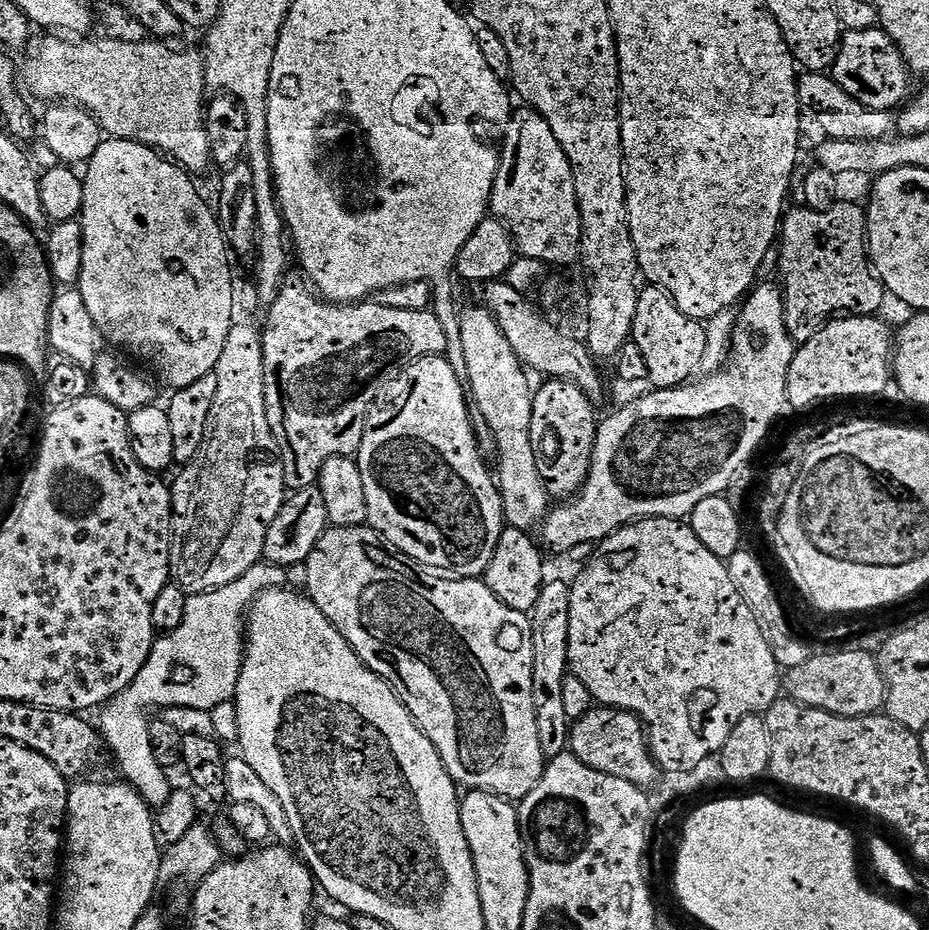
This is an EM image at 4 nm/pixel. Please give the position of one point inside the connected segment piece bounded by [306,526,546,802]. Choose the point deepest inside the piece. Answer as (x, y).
(460, 659)

